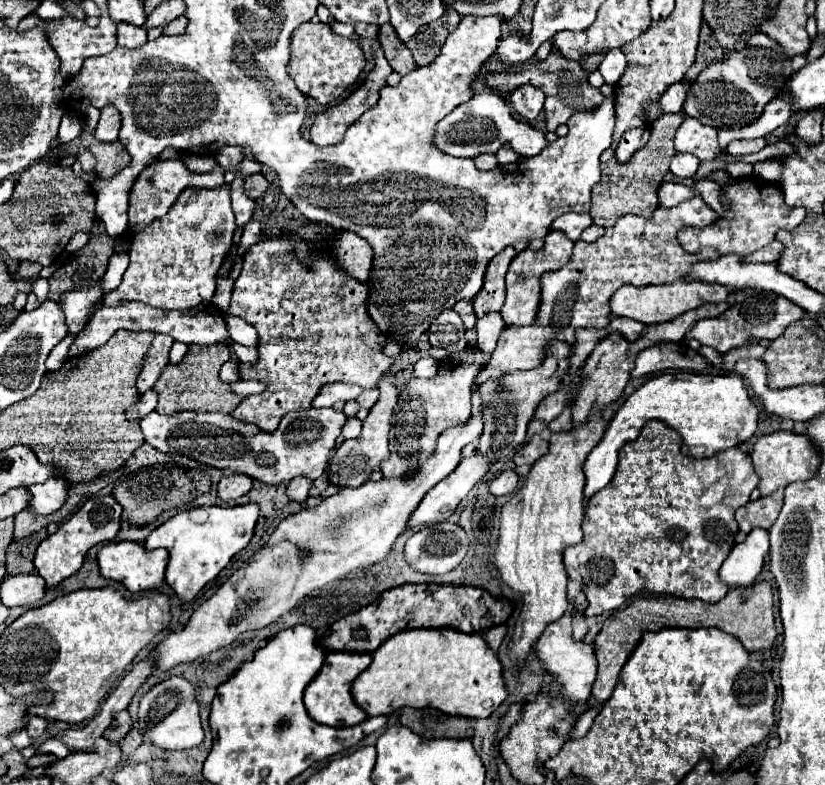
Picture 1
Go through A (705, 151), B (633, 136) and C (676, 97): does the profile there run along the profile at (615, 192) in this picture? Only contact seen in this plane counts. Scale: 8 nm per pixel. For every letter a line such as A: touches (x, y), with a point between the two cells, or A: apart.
A: touches (675, 132)
B: touches (635, 152)
C: touches (671, 114)

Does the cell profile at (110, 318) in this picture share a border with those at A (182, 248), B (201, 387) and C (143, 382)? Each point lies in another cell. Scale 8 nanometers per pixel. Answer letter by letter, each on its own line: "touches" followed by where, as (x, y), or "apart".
A: touches (156, 307)
B: touches (206, 343)
C: touches (167, 334)

